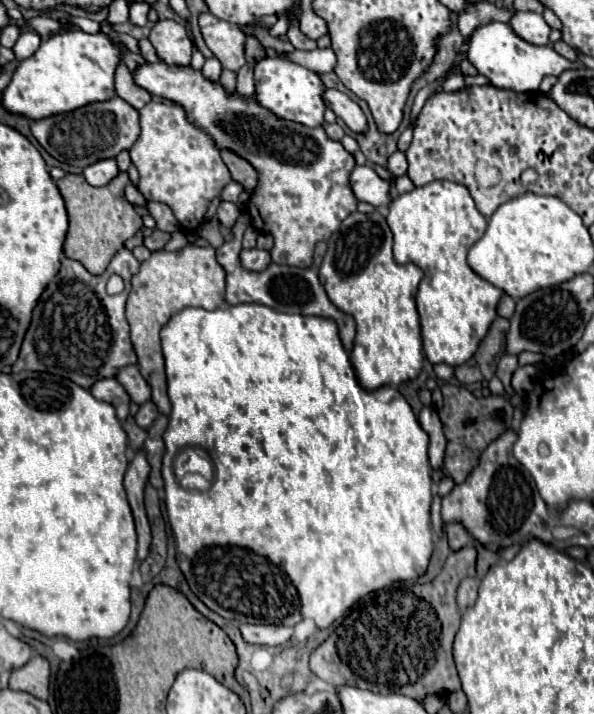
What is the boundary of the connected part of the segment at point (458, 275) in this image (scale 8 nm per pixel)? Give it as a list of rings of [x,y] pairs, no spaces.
[[[432,181],[394,197],[386,219],[394,233],[396,263],[414,263],[424,271],[416,307],[426,359],[430,363],[446,363],[452,367],[464,365],[488,335],[504,295],[502,289],[474,273],[466,261],[470,247],[488,227],[486,217],[476,209],[474,199],[464,185],[454,181]]]

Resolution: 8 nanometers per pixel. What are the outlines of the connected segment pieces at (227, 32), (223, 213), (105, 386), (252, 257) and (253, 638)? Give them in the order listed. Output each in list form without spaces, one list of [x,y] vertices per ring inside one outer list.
[[[212,13],[200,15],[200,29],[208,49],[220,59],[222,67],[238,71],[244,65],[244,31],[242,27],[222,21]]]
[[[222,201],[222,203],[218,205],[218,221],[220,221],[220,225],[222,225],[222,227],[232,229],[232,227],[234,227],[234,223],[238,221],[238,217],[240,217],[240,209],[238,209],[238,205],[236,205],[236,203]]]
[[[116,379],[98,381],[90,391],[92,391],[92,395],[98,401],[106,401],[106,403],[114,405],[116,407],[116,413],[118,413],[118,419],[122,423],[126,421],[128,411],[130,411],[130,397],[128,397],[128,393],[124,391],[124,387]]]
[[[244,249],[240,253],[240,261],[242,261],[242,267],[248,271],[264,271],[272,263],[270,253],[262,249],[248,249],[248,251]]]
[[[240,625],[240,635],[246,643],[282,645],[290,639],[292,627],[284,625]]]

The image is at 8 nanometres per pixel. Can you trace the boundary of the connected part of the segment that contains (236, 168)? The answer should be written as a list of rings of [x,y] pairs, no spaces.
[[[222,151],[222,161],[226,163],[226,167],[228,167],[232,179],[234,179],[236,183],[240,183],[240,185],[244,187],[244,191],[250,193],[250,191],[256,187],[258,173],[254,171],[254,167],[252,167],[248,161],[244,161],[244,159],[236,157],[234,153],[228,153],[228,151]]]

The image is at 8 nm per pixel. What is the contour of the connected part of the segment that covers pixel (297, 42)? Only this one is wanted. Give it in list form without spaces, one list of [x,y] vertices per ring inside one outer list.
[[[294,13],[292,17],[296,17],[296,25],[292,25],[292,29],[288,31],[288,41],[294,45],[294,49],[300,49],[300,51],[316,49],[316,41],[312,41],[312,39],[308,39],[308,37],[304,37],[300,33],[300,29],[298,29],[298,15]]]

